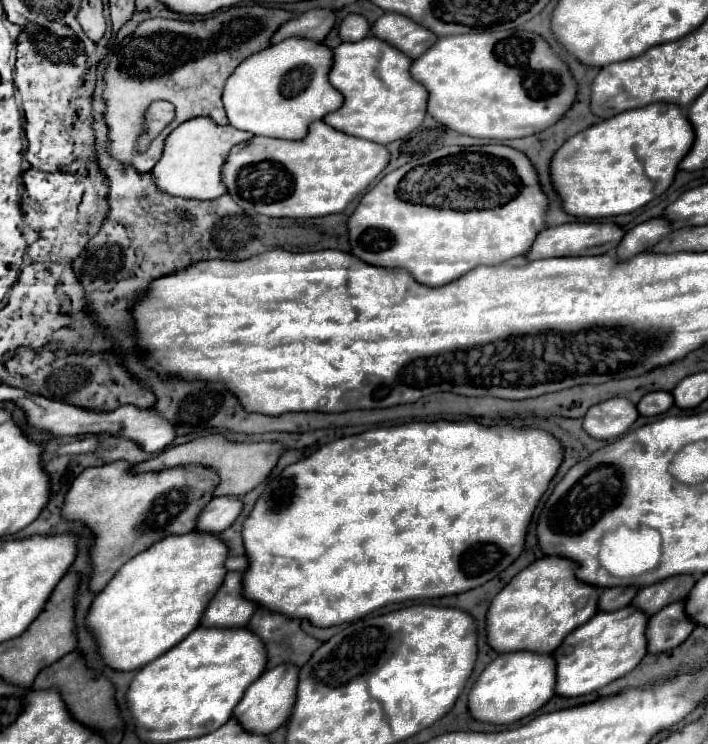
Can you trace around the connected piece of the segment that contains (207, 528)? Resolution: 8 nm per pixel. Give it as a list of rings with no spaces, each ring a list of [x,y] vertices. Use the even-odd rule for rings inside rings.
[[[212,498],[198,516],[196,532],[220,534],[224,532],[240,514],[242,502],[240,498]]]

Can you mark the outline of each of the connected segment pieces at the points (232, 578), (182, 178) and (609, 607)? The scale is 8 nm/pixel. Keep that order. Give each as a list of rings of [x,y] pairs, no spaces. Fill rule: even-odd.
[[[228,572],[202,614],[202,628],[236,628],[252,618],[256,604],[242,596],[242,572]]]
[[[210,118],[184,122],[166,138],[162,158],[150,172],[156,188],[168,196],[188,200],[214,200],[226,194],[224,184],[220,182],[220,166],[224,164],[224,158],[228,156],[228,150],[232,146],[250,138],[252,134],[240,132],[232,126],[216,126],[216,122],[212,122]]]
[[[612,588],[602,590],[598,598],[598,612],[614,612],[620,608],[626,608],[628,602],[632,602],[632,594],[636,594],[638,588]]]

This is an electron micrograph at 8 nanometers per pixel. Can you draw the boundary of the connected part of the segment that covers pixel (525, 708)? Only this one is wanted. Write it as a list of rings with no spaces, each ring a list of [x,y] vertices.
[[[500,654],[474,682],[468,694],[468,712],[478,722],[508,726],[540,710],[552,696],[552,658],[548,654]]]

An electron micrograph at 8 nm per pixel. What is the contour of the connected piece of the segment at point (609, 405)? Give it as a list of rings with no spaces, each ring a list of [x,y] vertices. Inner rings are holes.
[[[610,398],[592,406],[584,416],[584,430],[596,440],[612,440],[628,432],[636,422],[638,410],[626,398]]]

